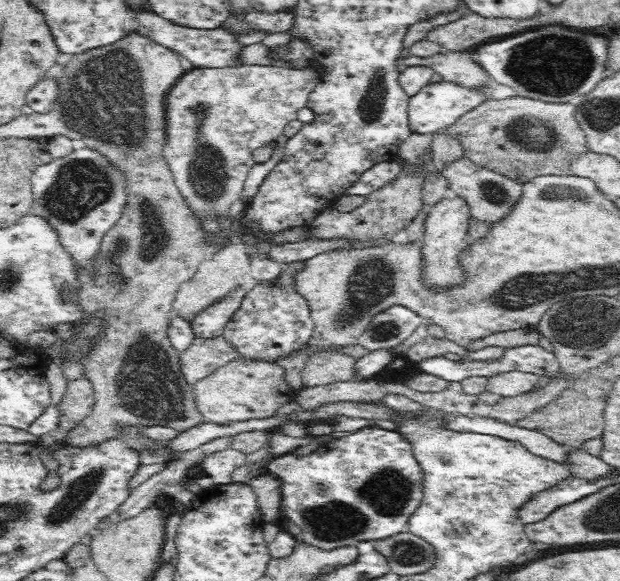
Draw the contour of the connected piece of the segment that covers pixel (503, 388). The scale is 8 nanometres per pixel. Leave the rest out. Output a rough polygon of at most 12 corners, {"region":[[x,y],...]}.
{"region":[[510,371],[487,378],[486,389],[517,397],[537,385],[537,374]]}

